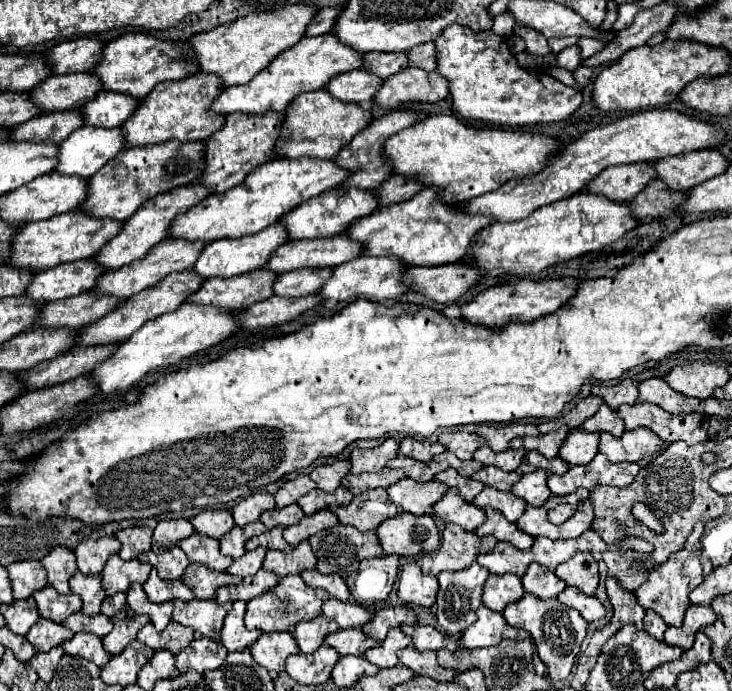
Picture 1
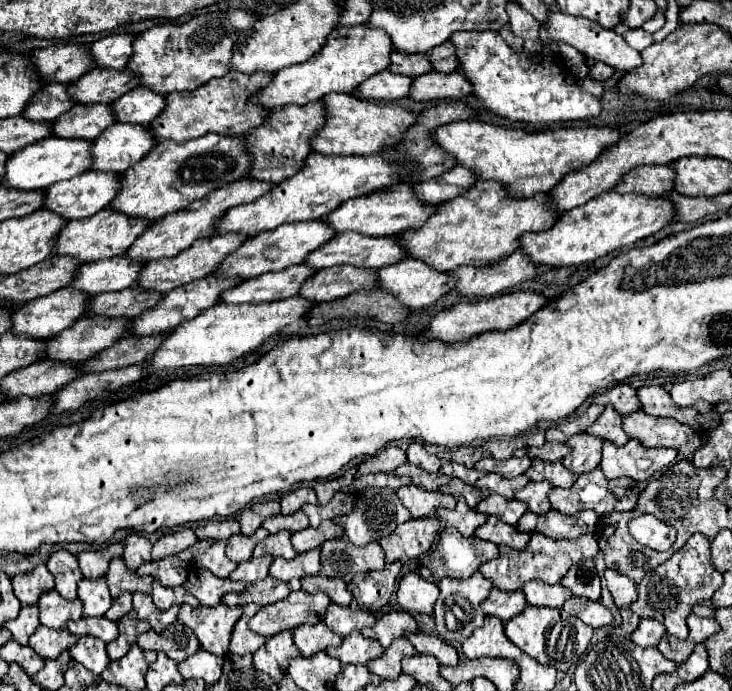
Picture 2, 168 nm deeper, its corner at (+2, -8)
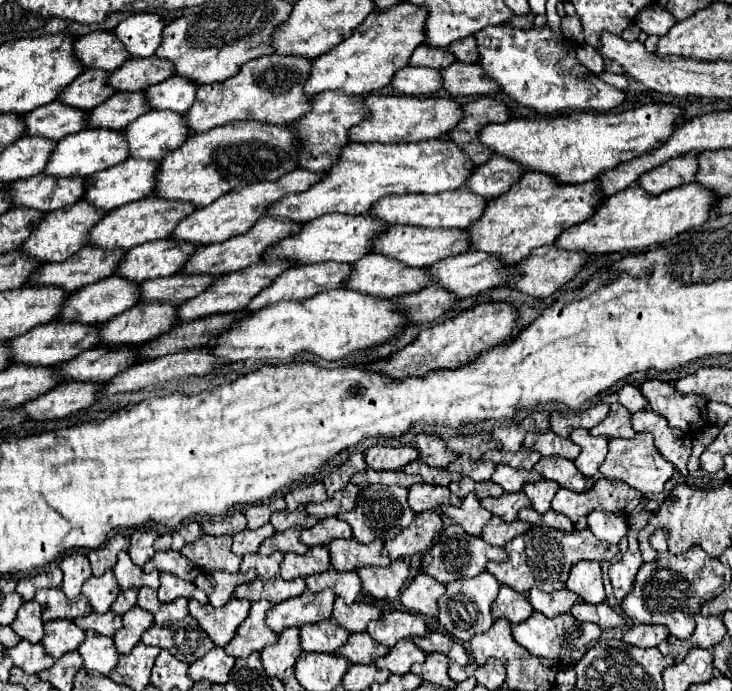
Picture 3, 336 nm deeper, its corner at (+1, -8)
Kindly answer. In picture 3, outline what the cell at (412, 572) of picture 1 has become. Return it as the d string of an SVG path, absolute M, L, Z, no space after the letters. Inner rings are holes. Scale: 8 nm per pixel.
M418 574L410 586L402 592L402 604L412 614L422 616L436 616L438 614L438 598L446 592L446 586L442 586L436 578L428 574Z

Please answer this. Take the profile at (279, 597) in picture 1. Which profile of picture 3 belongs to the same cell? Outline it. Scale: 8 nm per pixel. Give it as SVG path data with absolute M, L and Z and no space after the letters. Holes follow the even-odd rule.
M306 590L302 596L284 600L282 604L274 604L272 610L268 612L266 624L272 632L280 634L284 628L302 626L308 622L320 622L332 616L334 600L336 594L332 590L322 590L318 594Z

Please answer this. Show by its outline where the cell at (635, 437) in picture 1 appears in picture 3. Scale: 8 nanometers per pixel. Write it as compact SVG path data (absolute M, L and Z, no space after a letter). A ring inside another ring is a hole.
M640 432L630 440L624 438L610 438L606 460L598 468L604 478L618 478L624 480L628 486L640 490L644 496L660 494L664 490L664 482L668 482L674 474L672 466L656 452L654 448L654 436L648 432Z

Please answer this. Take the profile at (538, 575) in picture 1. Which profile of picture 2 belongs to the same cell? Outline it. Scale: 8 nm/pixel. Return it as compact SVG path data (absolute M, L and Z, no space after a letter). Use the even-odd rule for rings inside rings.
M529 580L523 586L523 594L529 604L533 606L549 606L549 608L561 608L565 600L571 598L571 590L567 590L561 584L547 584L543 580Z

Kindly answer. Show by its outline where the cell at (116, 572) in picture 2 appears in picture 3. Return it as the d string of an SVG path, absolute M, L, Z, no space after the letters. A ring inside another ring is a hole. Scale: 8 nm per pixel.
M120 552L118 556L118 562L114 566L114 574L116 574L116 580L120 584L122 590L128 590L128 588L142 588L142 586L150 586L150 588L158 588L158 572L152 570L152 572L144 572L142 568L138 568L128 552Z

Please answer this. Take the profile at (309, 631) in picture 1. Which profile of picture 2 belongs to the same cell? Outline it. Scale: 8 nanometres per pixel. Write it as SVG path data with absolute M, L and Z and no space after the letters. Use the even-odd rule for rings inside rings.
M323 622L315 626L299 626L293 630L293 636L295 636L295 646L299 648L301 656L313 656L325 650L327 646L341 644L341 636L331 632Z

